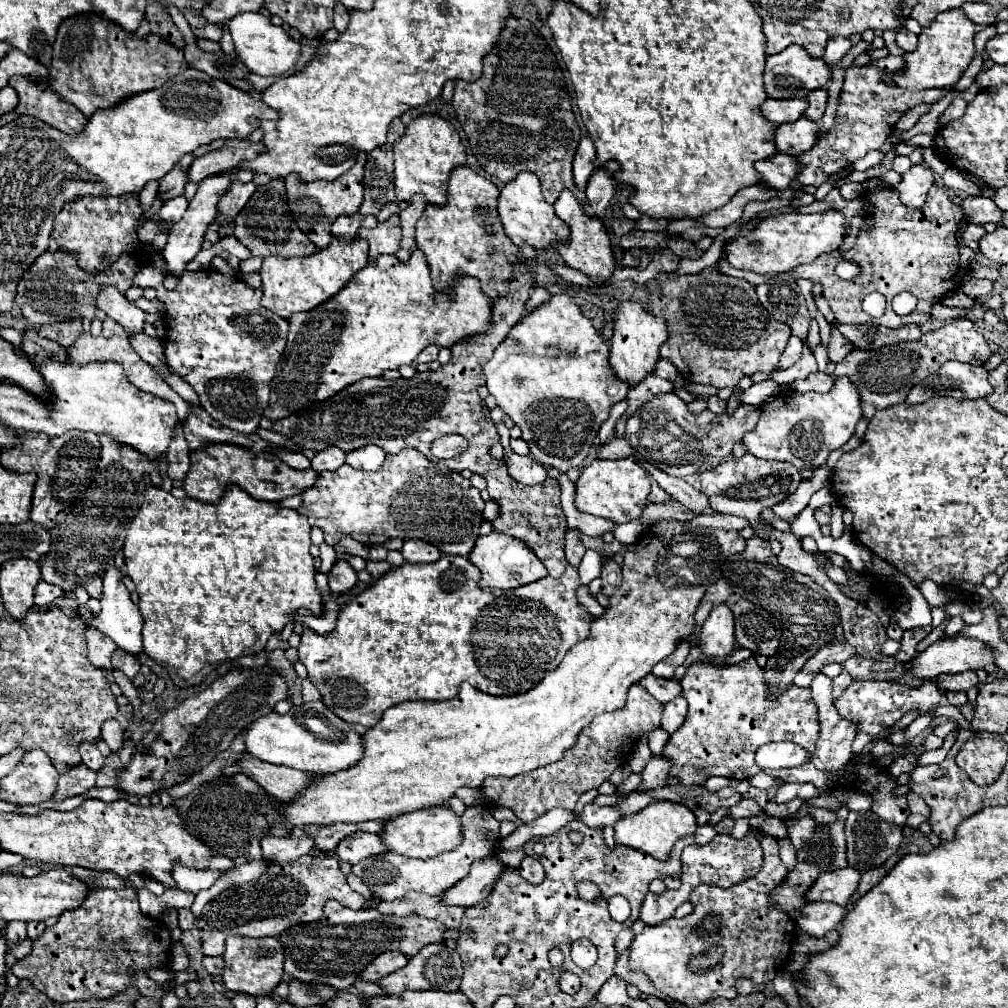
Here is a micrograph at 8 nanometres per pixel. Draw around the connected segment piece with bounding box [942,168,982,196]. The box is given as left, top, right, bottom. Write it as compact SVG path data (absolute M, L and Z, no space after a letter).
M948 168L944 174L942 174L942 180L944 180L944 186L950 188L950 190L956 190L956 192L964 192L968 196L982 196L982 188L978 184L974 184L972 180L964 178L960 174L960 170L956 168Z

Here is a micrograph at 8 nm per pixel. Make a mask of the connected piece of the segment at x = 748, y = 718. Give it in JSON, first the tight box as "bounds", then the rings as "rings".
{"bounds":[664,658,820,784],"rings":[[[746,658],[730,666],[710,664],[702,660],[688,666],[684,678],[680,680],[682,694],[688,700],[688,716],[684,726],[676,730],[676,734],[672,734],[664,746],[664,756],[672,758],[670,774],[678,778],[680,784],[704,784],[710,776],[746,780],[760,772],[758,764],[754,762],[754,752],[760,744],[766,744],[770,740],[792,740],[812,754],[814,742],[818,740],[820,732],[820,720],[816,714],[816,704],[810,696],[810,688],[800,688],[792,684],[780,696],[772,698],[772,690],[764,680],[766,678],[762,676],[762,668],[756,664],[754,658]]]}

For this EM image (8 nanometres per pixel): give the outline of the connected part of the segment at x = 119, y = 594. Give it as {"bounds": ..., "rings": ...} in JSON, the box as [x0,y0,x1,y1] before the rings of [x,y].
{"bounds":[90,568,142,656],"rings":[[[112,568],[104,576],[104,592],[100,598],[102,610],[90,622],[92,628],[110,636],[118,648],[132,656],[142,652],[142,616],[138,606],[132,604],[130,592],[122,584],[122,572]]]}

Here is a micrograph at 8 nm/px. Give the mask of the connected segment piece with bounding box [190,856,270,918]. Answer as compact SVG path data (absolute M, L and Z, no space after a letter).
M260 856L260 858L256 858L256 860L252 860L252 862L244 864L244 866L232 868L232 870L226 872L222 878L218 878L218 882L216 882L212 888L202 890L202 892L196 896L196 902L190 906L192 914L198 918L198 916L202 914L202 908L206 906L206 902L210 902L210 900L212 900L214 896L218 896L222 890L226 890L226 888L230 888L230 886L234 886L234 884L244 884L244 882L252 882L252 880L260 878L260 876L270 868L268 864L270 864L270 862L264 860L264 856Z

